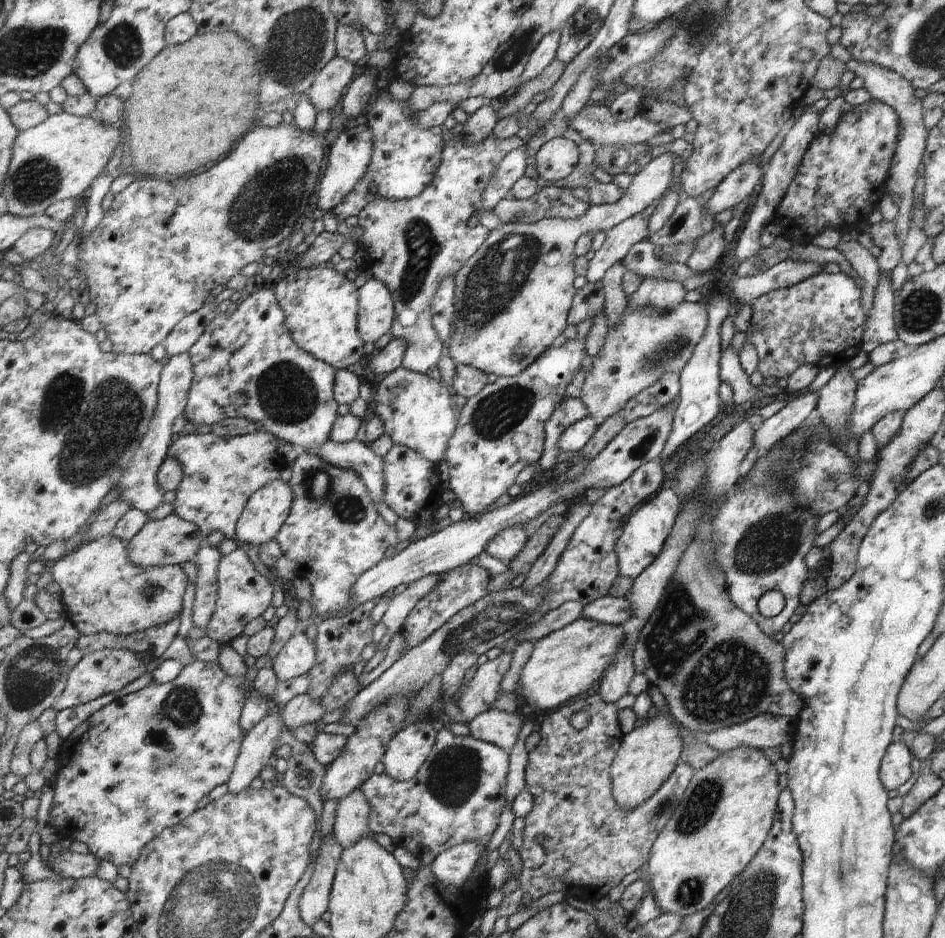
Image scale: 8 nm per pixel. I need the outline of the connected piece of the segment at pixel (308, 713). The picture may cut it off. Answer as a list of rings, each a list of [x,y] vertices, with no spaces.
[[[305,692],[292,697],[285,705],[283,718],[288,731],[297,730],[302,726],[318,723],[325,712],[317,711],[317,704]]]

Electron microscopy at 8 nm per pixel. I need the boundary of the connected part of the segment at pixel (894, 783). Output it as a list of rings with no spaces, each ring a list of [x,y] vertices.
[[[899,741],[889,743],[881,757],[878,775],[886,791],[901,786],[914,771],[917,760],[911,756],[907,745]]]

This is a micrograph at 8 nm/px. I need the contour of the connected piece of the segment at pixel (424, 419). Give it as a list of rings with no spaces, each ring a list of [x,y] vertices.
[[[407,367],[398,368],[374,386],[374,412],[384,420],[386,434],[395,445],[405,445],[439,464],[456,434],[460,415],[454,410],[453,393],[443,383]]]

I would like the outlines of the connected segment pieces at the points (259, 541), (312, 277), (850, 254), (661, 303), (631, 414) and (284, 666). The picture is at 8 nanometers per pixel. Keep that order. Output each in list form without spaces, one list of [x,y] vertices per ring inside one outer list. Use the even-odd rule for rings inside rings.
[[[280,478],[269,481],[251,496],[237,521],[236,529],[240,540],[260,547],[275,539],[292,514],[294,500],[289,482]]]
[[[333,267],[299,268],[275,287],[277,300],[286,314],[286,324],[293,340],[305,352],[332,364],[336,369],[346,369],[355,362],[366,360],[365,341],[358,328],[360,289]]]
[[[839,240],[835,248],[847,259],[851,268],[863,280],[860,289],[860,303],[866,314],[870,309],[874,297],[874,288],[879,278],[876,258],[856,240]]]
[[[666,278],[645,279],[638,291],[631,296],[629,308],[653,307],[660,311],[672,311],[685,300],[687,287]]]
[[[670,373],[663,376],[656,385],[645,389],[638,397],[631,399],[618,414],[625,416],[629,423],[647,418],[679,398],[681,389],[681,374]]]
[[[297,631],[281,649],[271,665],[280,681],[293,680],[301,674],[308,674],[316,664],[316,643],[307,634]]]

